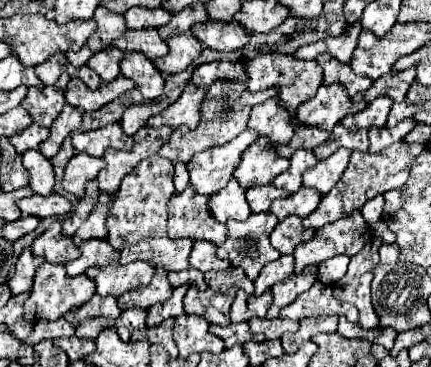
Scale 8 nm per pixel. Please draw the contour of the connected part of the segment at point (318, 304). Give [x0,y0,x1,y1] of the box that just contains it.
[280,281,358,321]

